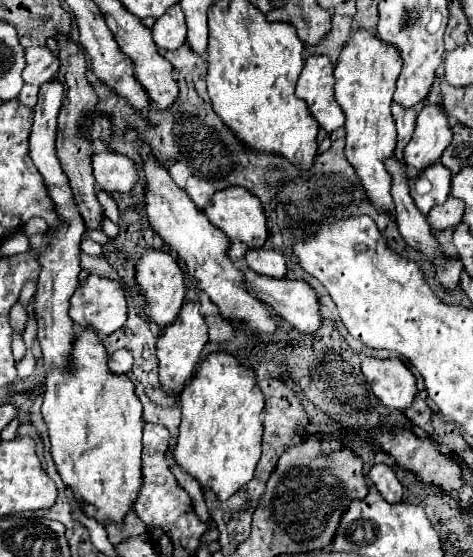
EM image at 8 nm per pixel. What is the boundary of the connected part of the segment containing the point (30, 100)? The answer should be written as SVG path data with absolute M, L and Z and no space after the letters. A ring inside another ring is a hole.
M25 84L23 90L19 92L19 102L23 106L27 106L27 108L35 108L35 104L37 104L37 90L39 88L35 88L31 84Z

